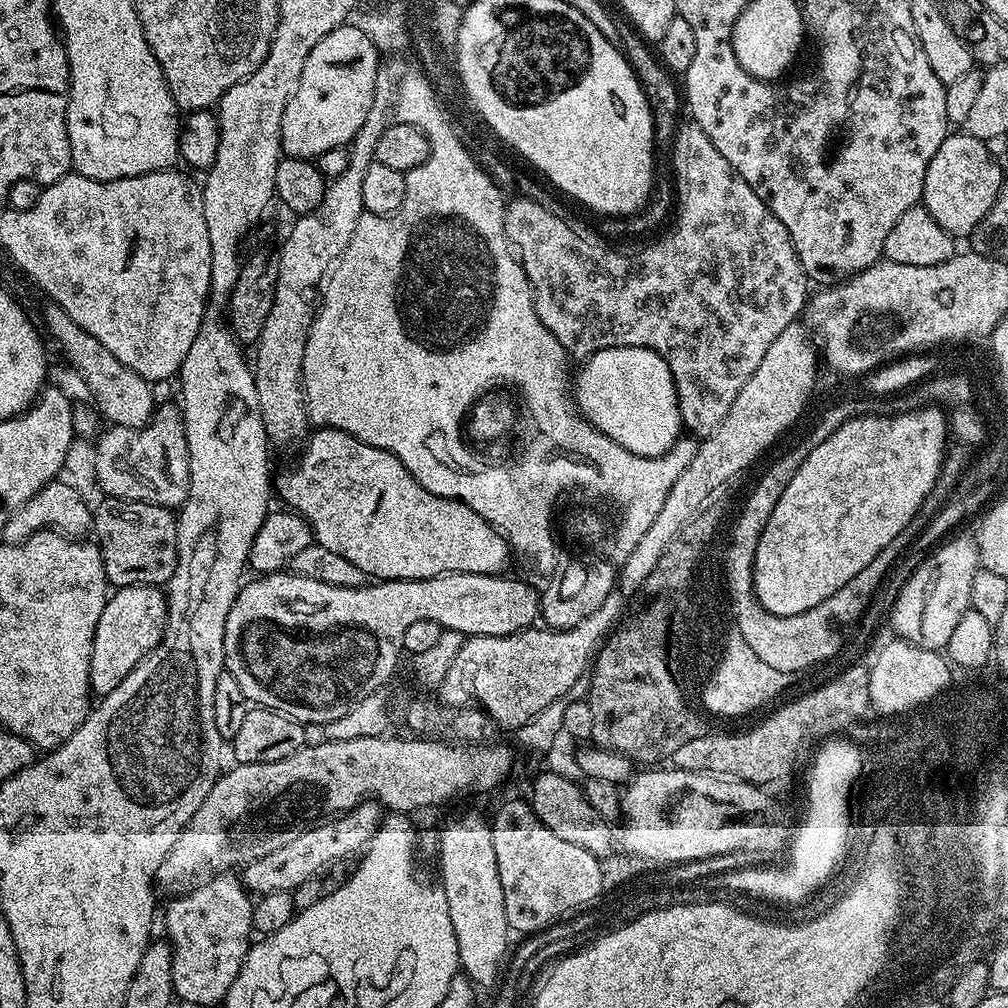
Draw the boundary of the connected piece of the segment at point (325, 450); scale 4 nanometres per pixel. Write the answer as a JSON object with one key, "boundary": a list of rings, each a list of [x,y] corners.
{"boundary":[[[317,427],[307,437],[303,448],[296,469],[280,480],[280,496],[288,503],[285,505],[289,509],[306,517],[315,543],[354,562],[365,577],[377,581],[429,580],[447,572],[494,576],[507,569],[504,567],[508,564],[510,549],[503,534],[496,531],[486,518],[470,510],[470,506],[430,494],[430,490],[423,488],[394,454],[378,450],[337,428]]]}

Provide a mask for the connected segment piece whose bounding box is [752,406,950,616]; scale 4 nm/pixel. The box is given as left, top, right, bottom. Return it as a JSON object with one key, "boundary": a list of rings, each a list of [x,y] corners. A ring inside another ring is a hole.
{"boundary":[[[916,406],[912,410],[913,412],[900,412],[892,417],[864,416],[865,414],[851,416],[845,424],[839,424],[834,434],[827,436],[816,450],[807,455],[802,466],[798,466],[794,478],[790,478],[790,482],[786,485],[786,490],[782,490],[782,498],[778,498],[778,506],[774,506],[774,514],[770,514],[770,522],[766,522],[766,530],[762,530],[762,538],[758,538],[758,550],[752,567],[756,597],[770,614],[775,616],[802,614],[803,611],[810,610],[812,606],[825,601],[830,594],[834,594],[849,582],[854,574],[865,569],[873,561],[874,556],[902,533],[911,519],[919,513],[930,490],[936,485],[936,480],[940,476],[940,467],[944,465],[946,449],[950,443],[950,420],[947,415],[944,417],[945,409],[940,406]]]}

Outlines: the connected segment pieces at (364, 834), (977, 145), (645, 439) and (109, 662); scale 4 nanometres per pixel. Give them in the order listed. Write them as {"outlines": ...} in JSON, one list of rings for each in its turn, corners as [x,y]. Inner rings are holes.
{"outlines":[[[[373,799],[364,800],[349,812],[341,812],[335,818],[328,818],[309,826],[305,832],[298,834],[298,838],[294,838],[294,842],[286,842],[282,850],[274,850],[274,854],[266,854],[266,858],[258,858],[243,865],[244,887],[257,897],[275,892],[295,893],[296,888],[302,887],[307,880],[314,879],[323,868],[328,868],[347,856],[355,857],[363,853],[372,840],[372,835],[380,829],[381,823],[381,805]]],[[[949,134],[938,146],[938,154],[930,158],[922,207],[942,226],[942,230],[957,238],[971,237],[972,231],[986,218],[986,210],[994,206],[1001,188],[1005,187],[1004,172],[992,157],[987,143],[967,134]]],[[[610,346],[599,348],[581,364],[580,373],[574,376],[574,403],[592,427],[639,456],[664,456],[676,445],[682,435],[676,383],[660,353],[642,346]]],[[[130,586],[129,588],[115,589],[109,595],[106,606],[102,610],[102,618],[98,618],[98,626],[94,630],[94,650],[90,656],[90,682],[92,691],[97,697],[110,694],[144,661],[149,652],[154,651],[160,645],[160,639],[164,636],[164,628],[168,624],[168,597],[156,586]]]]}

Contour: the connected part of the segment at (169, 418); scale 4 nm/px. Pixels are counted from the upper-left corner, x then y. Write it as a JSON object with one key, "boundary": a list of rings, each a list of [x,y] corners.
{"boundary":[[[175,403],[164,404],[161,408],[159,405],[153,411],[151,420],[142,428],[113,424],[105,429],[95,441],[96,457],[92,460],[92,468],[96,471],[101,493],[123,500],[141,500],[160,504],[164,508],[179,509],[188,497],[190,478],[181,409]]]}

